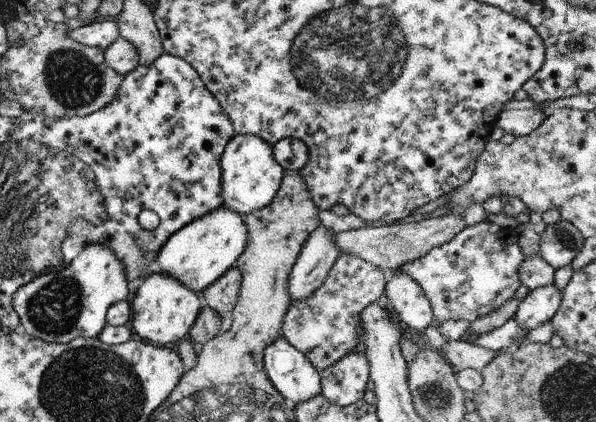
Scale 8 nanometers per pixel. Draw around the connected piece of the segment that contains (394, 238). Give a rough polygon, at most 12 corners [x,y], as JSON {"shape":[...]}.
{"shape":[[411,217],[334,235],[391,273],[451,241],[463,217]]}

